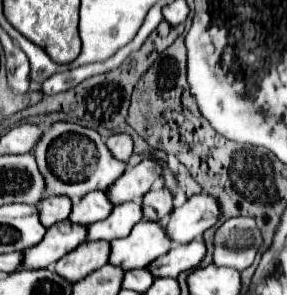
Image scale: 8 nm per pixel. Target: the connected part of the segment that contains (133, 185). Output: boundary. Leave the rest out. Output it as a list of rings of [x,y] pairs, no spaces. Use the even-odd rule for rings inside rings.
[[[144,159],[134,167],[128,167],[108,189],[106,195],[112,205],[128,203],[128,201],[142,201],[146,191],[160,179],[162,167],[154,159]]]

